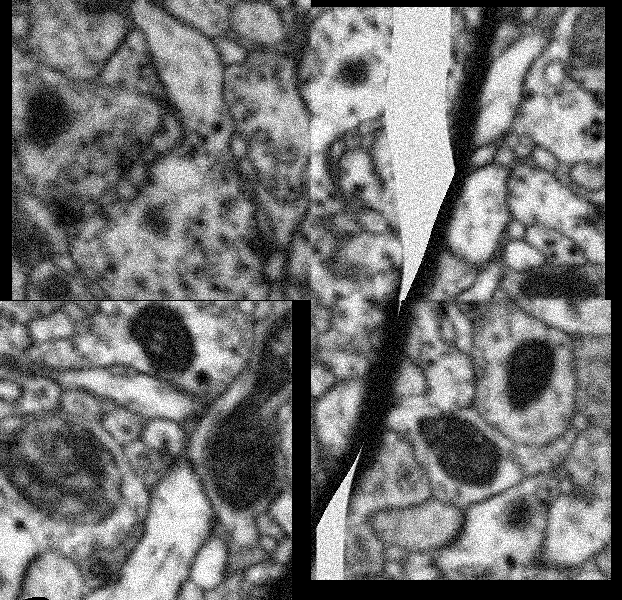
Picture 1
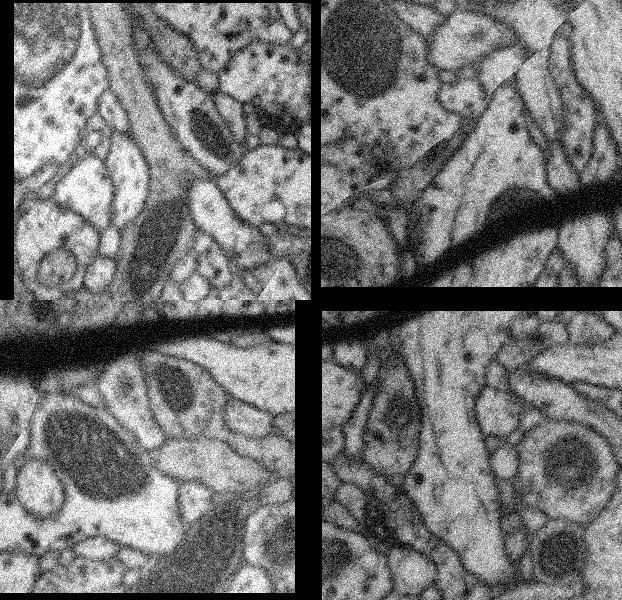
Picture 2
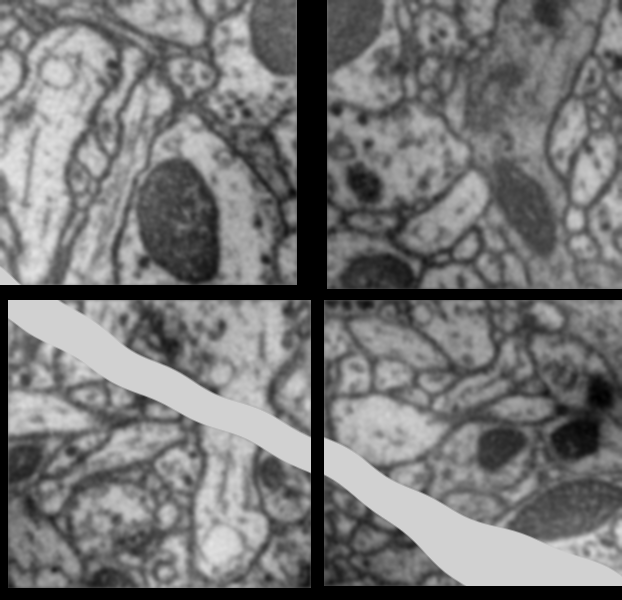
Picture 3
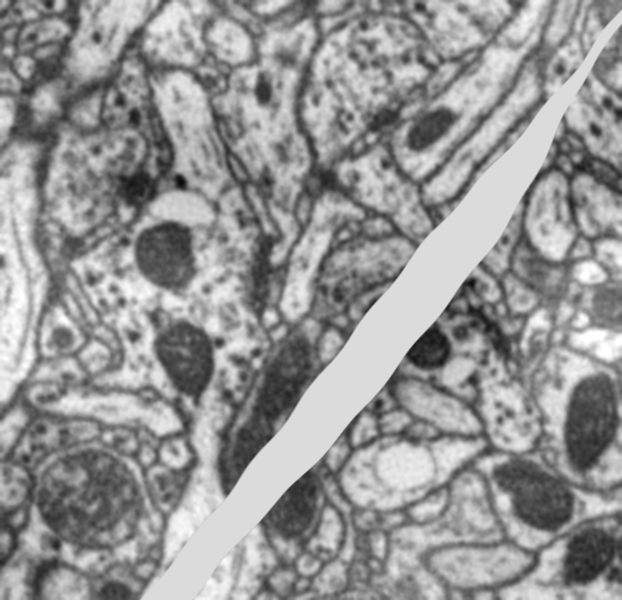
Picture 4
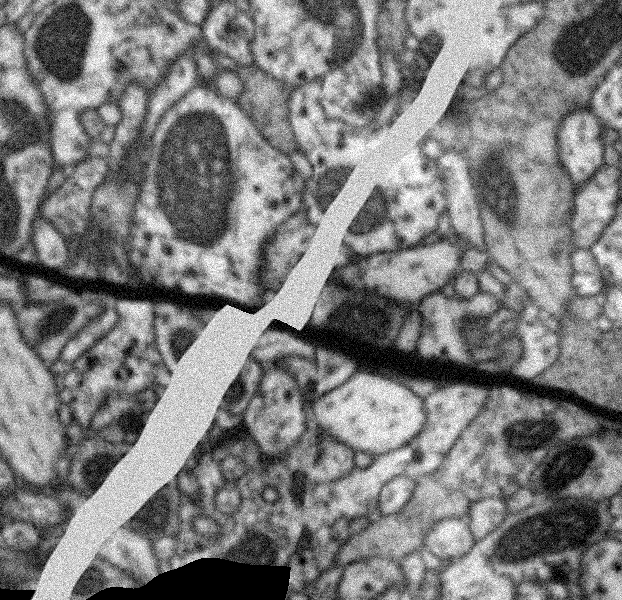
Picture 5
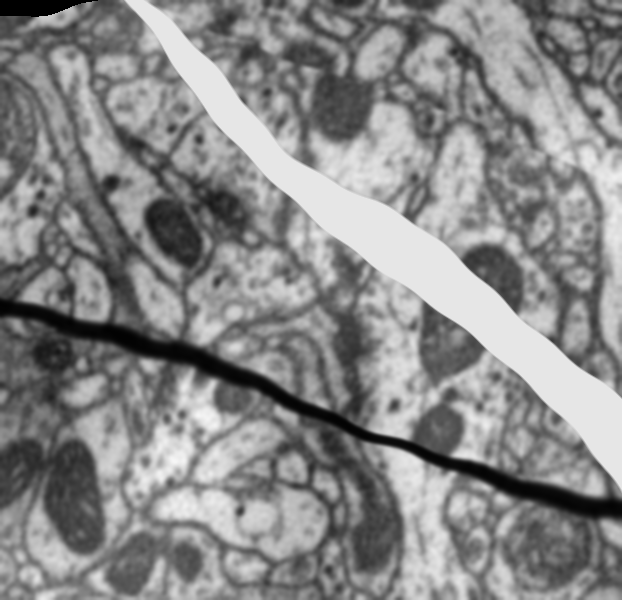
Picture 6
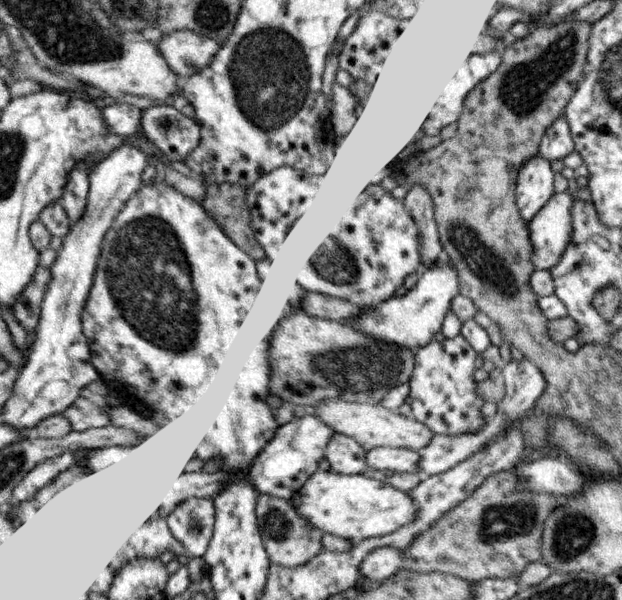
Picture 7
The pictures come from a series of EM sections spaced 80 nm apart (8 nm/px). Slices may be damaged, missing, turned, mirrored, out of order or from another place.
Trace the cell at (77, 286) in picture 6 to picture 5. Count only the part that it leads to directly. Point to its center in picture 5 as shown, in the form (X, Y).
(580, 144)

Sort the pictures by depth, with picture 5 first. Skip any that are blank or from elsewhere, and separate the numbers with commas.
5, 7, 3, 2, 6, 4, 1

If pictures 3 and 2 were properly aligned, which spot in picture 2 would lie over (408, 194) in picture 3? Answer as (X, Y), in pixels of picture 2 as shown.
(281, 217)

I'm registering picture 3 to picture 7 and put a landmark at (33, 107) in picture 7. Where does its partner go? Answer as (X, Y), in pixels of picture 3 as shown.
(57, 51)

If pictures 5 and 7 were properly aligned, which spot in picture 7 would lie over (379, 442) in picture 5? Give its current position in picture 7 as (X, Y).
(347, 528)

